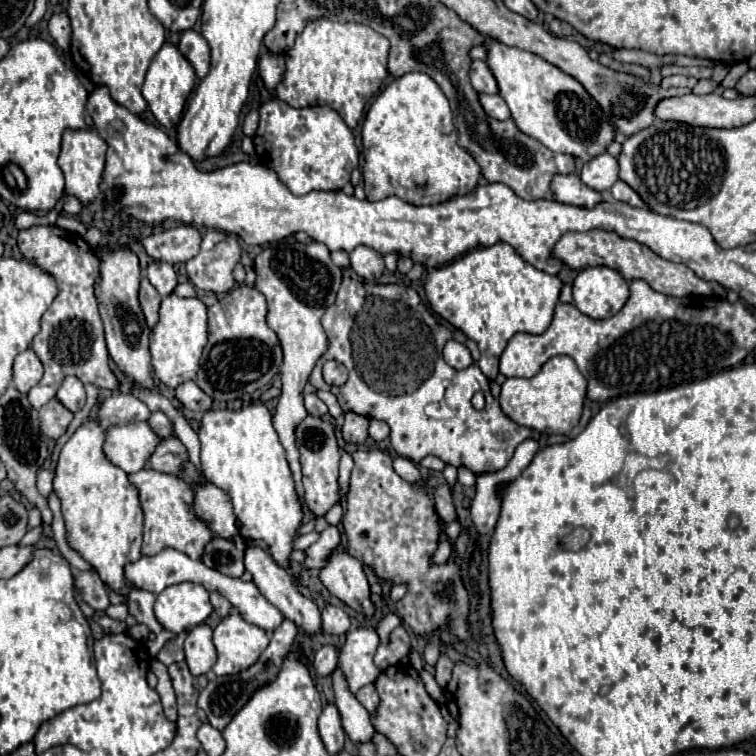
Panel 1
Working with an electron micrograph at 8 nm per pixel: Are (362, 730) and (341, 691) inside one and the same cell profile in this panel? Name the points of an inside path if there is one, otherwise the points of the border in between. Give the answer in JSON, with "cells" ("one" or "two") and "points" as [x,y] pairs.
{"cells":"one","points":[[347,712]]}

